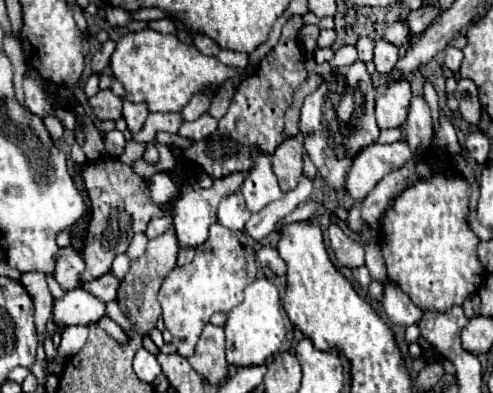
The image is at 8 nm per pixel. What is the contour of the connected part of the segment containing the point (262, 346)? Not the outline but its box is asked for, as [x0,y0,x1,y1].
[225,277,285,367]

